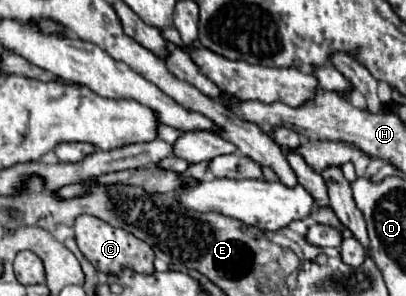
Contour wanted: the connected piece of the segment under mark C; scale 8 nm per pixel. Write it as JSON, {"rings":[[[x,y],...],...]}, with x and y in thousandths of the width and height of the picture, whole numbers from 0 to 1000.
{"rings":[[[197,726],[182,753],[182,787],[187,787],[187,821],[192,821],[197,848],[241,916],[276,922],[276,929],[296,929],[300,909],[325,909],[350,929],[365,929],[379,916],[374,834],[305,774],[286,774],[286,767],[256,753],[251,740],[236,740],[227,726]]]}

